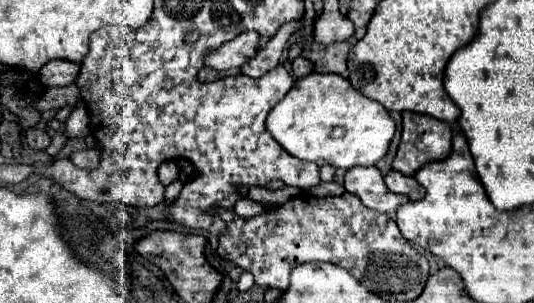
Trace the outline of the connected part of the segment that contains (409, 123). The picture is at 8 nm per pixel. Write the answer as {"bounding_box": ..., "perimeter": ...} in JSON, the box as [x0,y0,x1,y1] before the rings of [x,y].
{"bounding_box":[392,112,452,176],"perimeter":[[[404,112],[402,142],[392,168],[404,176],[414,176],[426,162],[448,158],[452,152],[452,126],[432,116]]]}

